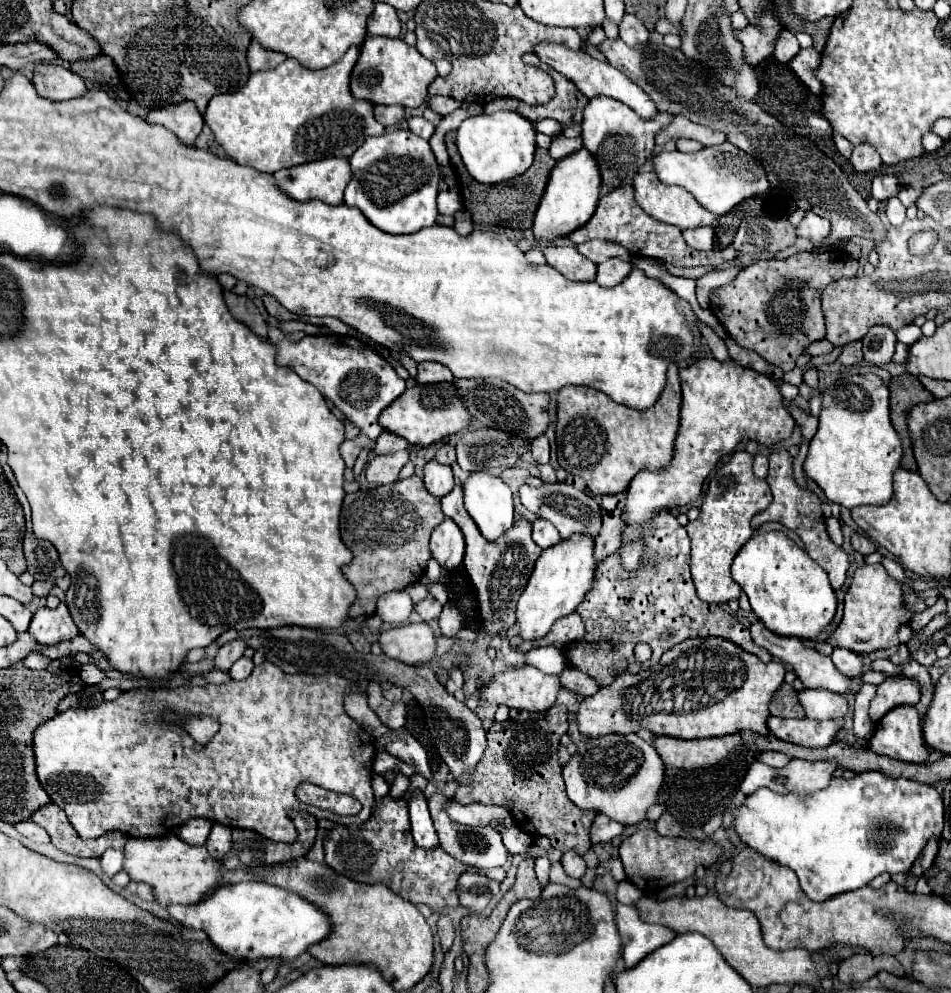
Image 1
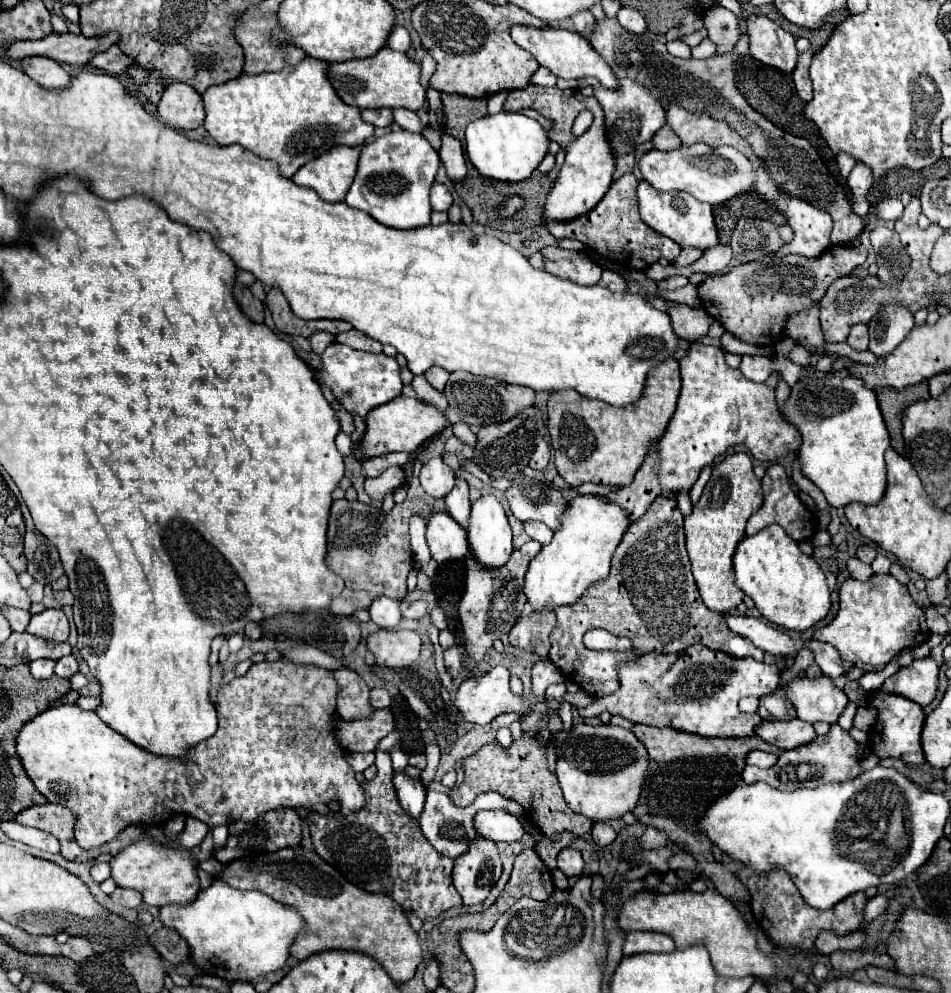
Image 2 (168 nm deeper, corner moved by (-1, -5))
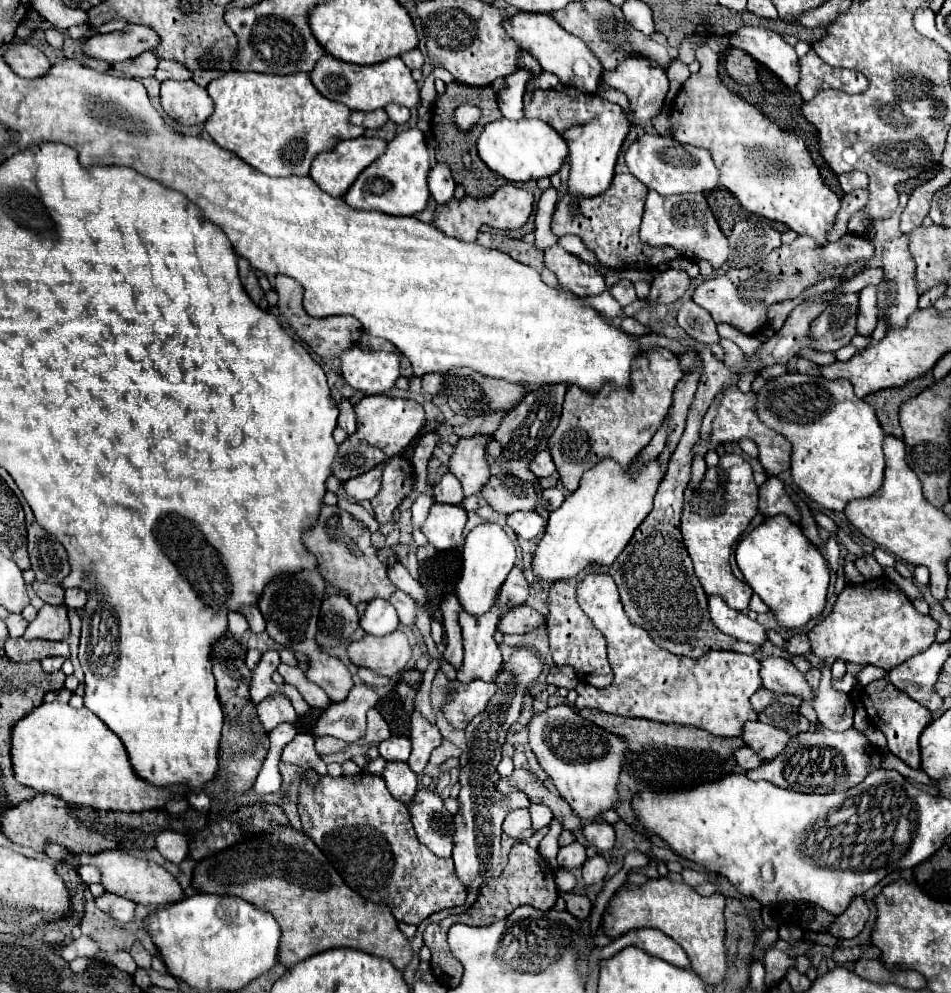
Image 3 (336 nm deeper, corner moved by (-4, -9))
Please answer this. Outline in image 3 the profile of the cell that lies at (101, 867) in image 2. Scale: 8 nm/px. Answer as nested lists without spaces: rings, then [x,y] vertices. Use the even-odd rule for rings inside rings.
[[[82,865],[82,867],[78,867],[78,875],[80,875],[80,879],[82,879],[84,883],[88,883],[88,885],[100,883],[100,871],[98,871],[98,867],[94,867],[94,865]]]

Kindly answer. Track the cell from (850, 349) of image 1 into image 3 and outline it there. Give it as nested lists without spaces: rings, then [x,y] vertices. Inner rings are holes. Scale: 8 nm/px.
[[[868,285],[860,291],[860,311],[858,311],[858,335],[870,337],[876,329],[876,285]]]

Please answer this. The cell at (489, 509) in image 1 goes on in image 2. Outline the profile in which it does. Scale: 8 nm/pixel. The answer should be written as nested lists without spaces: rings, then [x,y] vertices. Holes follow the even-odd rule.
[[[485,495],[471,507],[467,543],[473,559],[483,569],[503,567],[513,551],[507,511],[493,495]]]

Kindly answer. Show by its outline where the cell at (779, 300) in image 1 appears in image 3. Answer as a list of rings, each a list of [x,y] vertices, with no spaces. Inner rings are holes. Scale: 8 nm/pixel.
[[[846,233],[840,241],[814,247],[806,235],[798,235],[790,245],[782,245],[768,257],[746,269],[730,269],[728,273],[702,281],[692,299],[704,307],[716,323],[728,323],[746,335],[758,335],[768,325],[768,307],[786,299],[800,297],[804,289],[820,283],[822,279],[842,275],[842,271],[856,261],[868,261],[874,255],[874,245],[866,237]]]

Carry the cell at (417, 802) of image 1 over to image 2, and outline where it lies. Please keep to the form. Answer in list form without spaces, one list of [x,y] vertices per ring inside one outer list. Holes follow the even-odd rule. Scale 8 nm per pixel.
[[[403,771],[401,773],[393,773],[393,785],[395,785],[395,793],[397,799],[401,803],[401,807],[413,817],[419,819],[423,805],[425,805],[425,787],[419,779],[411,779],[407,777]]]

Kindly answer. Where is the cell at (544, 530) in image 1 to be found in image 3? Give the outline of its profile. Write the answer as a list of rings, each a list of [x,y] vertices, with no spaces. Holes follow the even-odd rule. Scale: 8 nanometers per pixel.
[[[516,511],[508,515],[508,525],[522,539],[536,539],[546,529],[546,521],[538,513],[532,513],[532,511]]]

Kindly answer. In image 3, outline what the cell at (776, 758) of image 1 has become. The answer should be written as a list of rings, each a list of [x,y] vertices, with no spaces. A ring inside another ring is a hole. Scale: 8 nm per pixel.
[[[742,747],[740,751],[736,751],[734,753],[734,757],[736,757],[736,761],[738,761],[738,765],[742,767],[742,769],[756,769],[756,767],[760,767],[762,763],[766,763],[764,759],[760,759],[758,757],[758,753],[754,751],[754,749],[750,749],[750,747]]]

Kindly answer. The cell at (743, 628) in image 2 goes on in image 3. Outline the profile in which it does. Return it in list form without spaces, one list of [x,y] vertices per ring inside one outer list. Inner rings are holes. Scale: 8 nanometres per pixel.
[[[716,595],[714,597],[708,597],[708,609],[710,609],[710,617],[712,617],[714,625],[722,633],[726,633],[726,635],[730,635],[730,637],[734,637],[738,641],[754,643],[758,647],[768,641],[766,627],[762,627],[758,621],[750,619],[746,613],[736,611],[736,609],[730,609]]]

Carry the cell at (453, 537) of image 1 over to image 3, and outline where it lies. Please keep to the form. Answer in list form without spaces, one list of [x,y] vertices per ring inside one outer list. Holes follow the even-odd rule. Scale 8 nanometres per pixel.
[[[434,503],[428,519],[422,527],[428,543],[436,547],[436,551],[458,549],[462,545],[462,531],[466,525],[466,511],[454,505]]]

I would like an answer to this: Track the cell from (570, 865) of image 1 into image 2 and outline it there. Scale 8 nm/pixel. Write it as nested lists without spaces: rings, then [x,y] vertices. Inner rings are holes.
[[[563,849],[557,857],[557,863],[559,863],[559,869],[567,877],[581,875],[581,871],[583,871],[583,857],[581,857],[581,851],[577,851],[577,849]]]

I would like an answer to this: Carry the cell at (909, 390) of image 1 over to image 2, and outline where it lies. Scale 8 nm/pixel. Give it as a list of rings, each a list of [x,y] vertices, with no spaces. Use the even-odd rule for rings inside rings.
[[[921,381],[917,385],[905,387],[905,389],[893,389],[893,387],[875,387],[873,389],[879,401],[879,409],[883,413],[887,431],[891,435],[891,447],[897,453],[905,453],[903,451],[903,437],[901,437],[901,413],[905,407],[909,407],[911,403],[919,401],[919,399],[929,399],[929,387],[927,381]]]

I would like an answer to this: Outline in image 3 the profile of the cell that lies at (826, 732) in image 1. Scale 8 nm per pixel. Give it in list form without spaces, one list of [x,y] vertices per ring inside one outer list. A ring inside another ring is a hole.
[[[754,721],[754,723],[746,723],[742,729],[742,739],[746,741],[748,747],[752,747],[762,759],[770,761],[776,755],[780,755],[784,751],[784,747],[790,743],[790,735],[786,735],[786,731],[776,729],[772,725]]]

